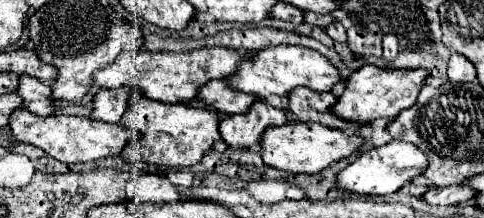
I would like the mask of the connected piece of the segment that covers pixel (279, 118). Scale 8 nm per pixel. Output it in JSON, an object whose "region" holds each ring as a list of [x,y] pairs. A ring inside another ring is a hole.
{"region":[[[264,100],[252,104],[248,114],[232,114],[220,120],[222,140],[230,148],[252,148],[260,144],[262,134],[268,126],[284,126],[288,122],[286,112],[272,108]]]}

